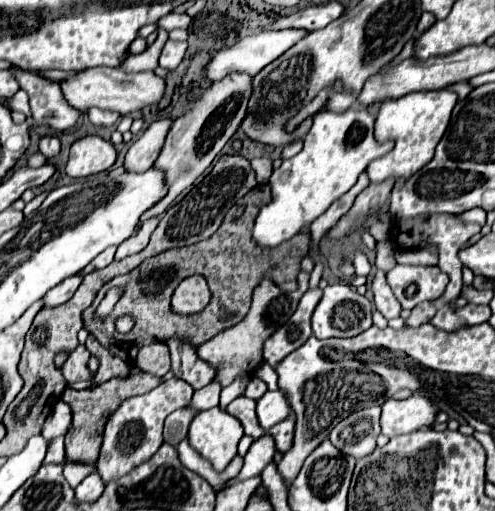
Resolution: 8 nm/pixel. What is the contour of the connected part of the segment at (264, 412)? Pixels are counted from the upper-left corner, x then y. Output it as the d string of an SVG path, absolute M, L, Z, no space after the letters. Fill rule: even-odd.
M266 392L260 400L258 400L258 420L260 420L260 426L264 430L276 426L278 422L282 422L288 412L290 412L290 404L286 402L284 394L282 392Z

